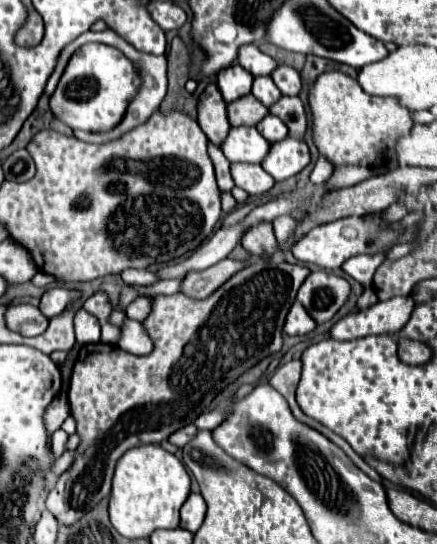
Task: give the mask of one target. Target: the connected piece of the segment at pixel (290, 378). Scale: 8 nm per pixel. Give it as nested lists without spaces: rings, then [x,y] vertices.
[[[291,360],[291,362],[287,362],[287,364],[283,364],[283,366],[277,368],[277,372],[271,376],[269,384],[271,384],[277,392],[281,392],[281,394],[285,396],[285,400],[287,400],[289,406],[291,406],[293,416],[295,416],[299,422],[303,422],[303,424],[307,424],[307,426],[313,428],[315,420],[313,420],[313,418],[307,418],[307,414],[303,414],[303,410],[299,410],[299,404],[295,402],[295,390],[297,390],[299,378],[301,378],[301,360]]]

